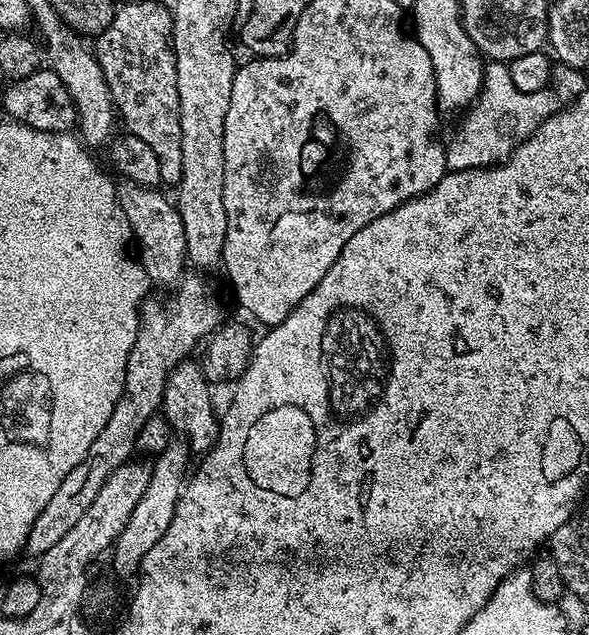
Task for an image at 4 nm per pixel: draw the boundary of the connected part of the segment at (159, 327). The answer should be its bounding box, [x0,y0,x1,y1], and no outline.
[24,273,225,557]

